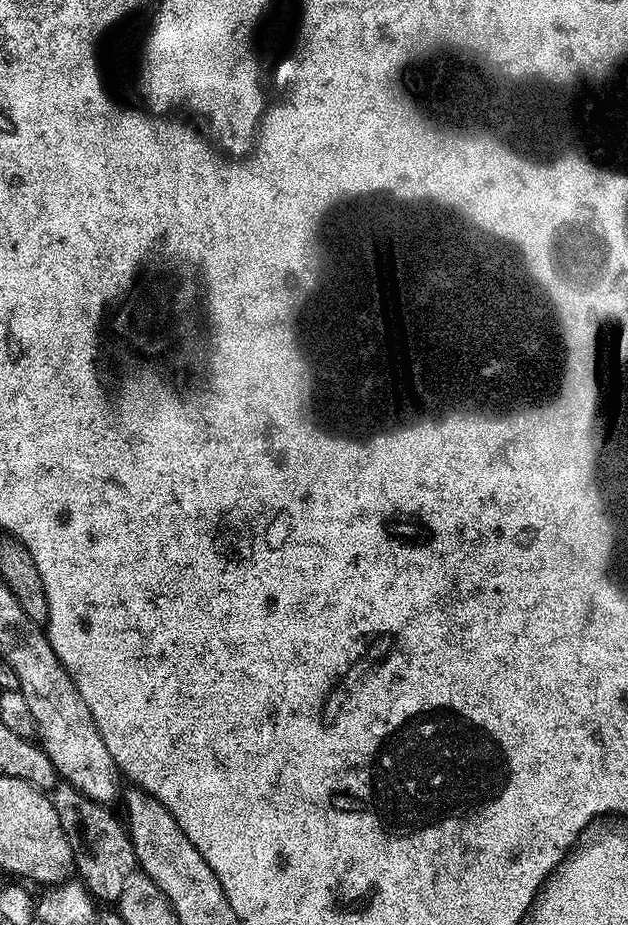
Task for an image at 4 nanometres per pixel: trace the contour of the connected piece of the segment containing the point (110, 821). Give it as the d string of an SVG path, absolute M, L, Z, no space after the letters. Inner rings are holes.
M57 783L56 787L51 789L50 795L54 810L58 810L58 822L62 822L66 842L70 842L72 847L75 875L97 901L119 901L122 886L126 886L126 878L130 878L130 874L138 868L135 846L121 817L119 816L119 820L112 813L111 807L91 800L72 784Z

